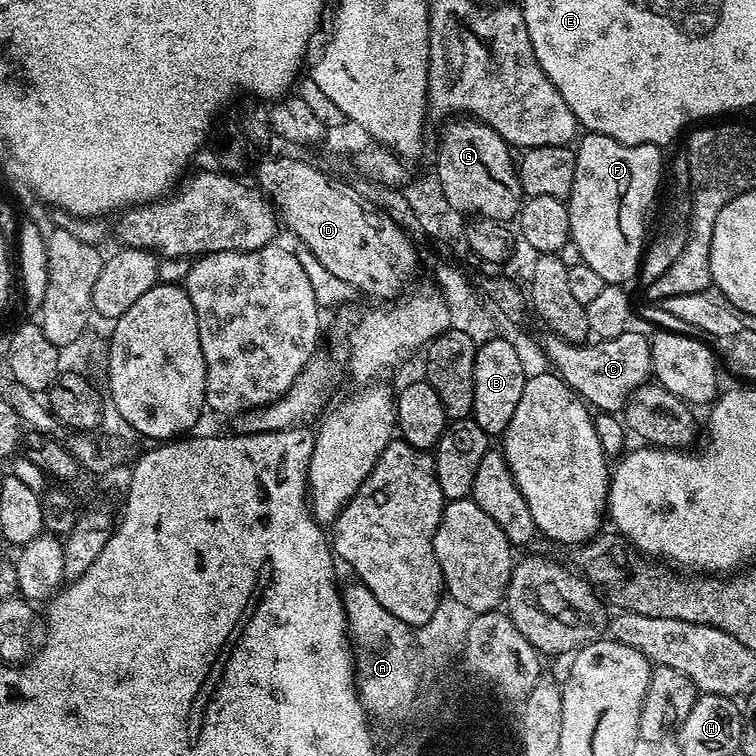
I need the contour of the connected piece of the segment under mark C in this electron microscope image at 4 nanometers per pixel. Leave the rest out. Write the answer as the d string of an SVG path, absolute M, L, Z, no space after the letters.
M629 330L618 334L618 338L597 339L596 344L564 340L561 336L545 335L544 352L551 367L560 379L566 381L580 399L601 412L620 414L624 403L634 389L649 383L652 376L650 340L647 335Z

